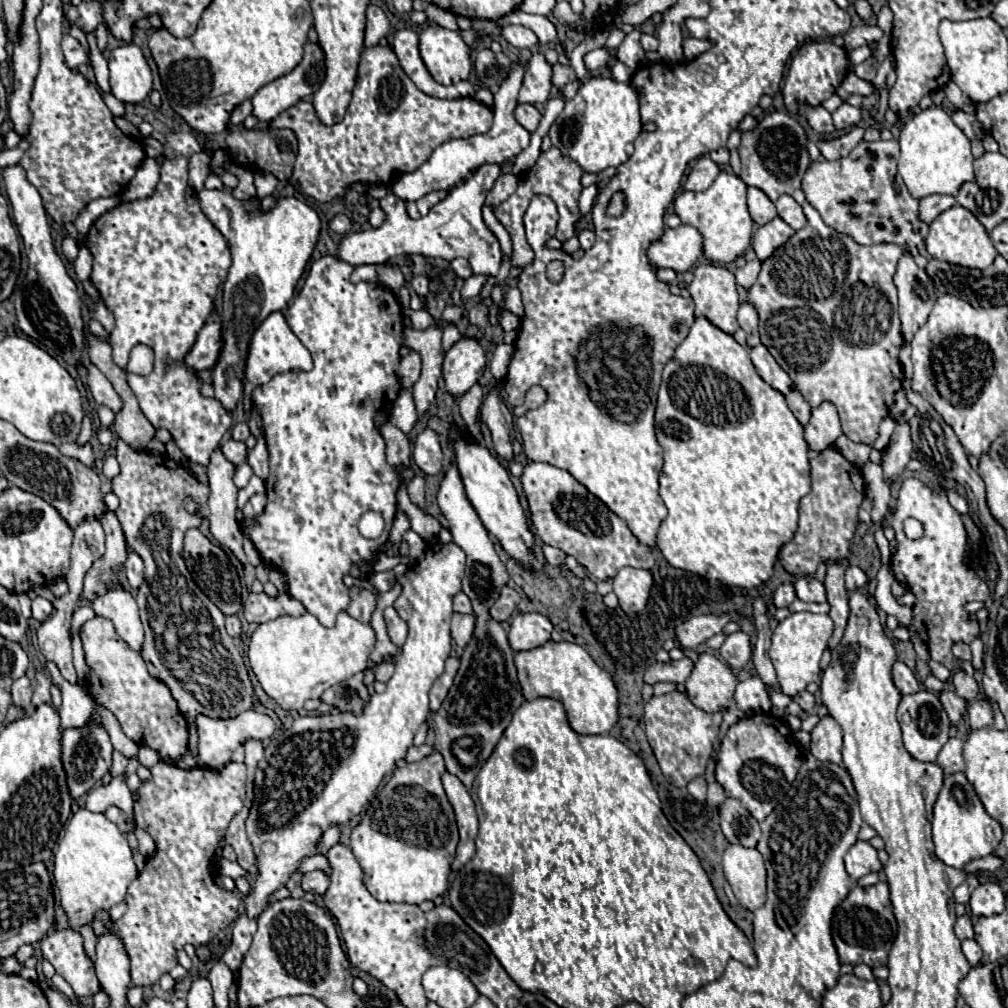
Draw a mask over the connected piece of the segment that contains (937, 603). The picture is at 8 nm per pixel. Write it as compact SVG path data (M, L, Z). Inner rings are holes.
M905 478L903 484L901 484L901 490L899 490L899 496L895 500L895 506L889 510L889 514L885 516L883 520L883 528L893 528L895 530L895 538L897 538L897 550L893 552L891 556L891 572L893 576L897 578L897 582L901 582L903 586L907 586L913 594L915 594L915 606L913 606L913 620L911 620L911 626L909 632L917 634L927 650L929 650L929 656L943 664L945 668L949 670L955 670L959 668L959 660L953 656L951 652L951 646L957 644L957 642L963 642L963 644L971 644L977 634L979 634L979 622L977 620L971 620L971 614L965 610L965 604L967 602L973 602L973 600L985 600L989 596L989 588L987 584L965 564L965 544L967 544L967 534L965 534L965 528L963 528L963 522L961 522L961 516L951 508L951 504L947 502L947 496L945 492L941 494L935 494L933 490L941 490L941 488L933 488L933 486L925 486L921 484L917 478ZM907 516L913 516L915 520L919 520L923 524L923 538L919 540L909 540L903 532L903 520Z

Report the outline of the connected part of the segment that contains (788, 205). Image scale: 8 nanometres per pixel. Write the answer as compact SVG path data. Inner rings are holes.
M783 194L777 202L775 202L775 208L777 208L777 214L793 228L793 230L801 230L805 226L805 214L803 214L803 208L789 196L789 194Z

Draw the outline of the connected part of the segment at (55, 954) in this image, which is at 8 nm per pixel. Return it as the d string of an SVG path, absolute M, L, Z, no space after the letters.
M53 930L41 940L43 958L53 964L77 996L93 996L99 992L99 980L93 970L91 958L85 954L83 938L77 930Z

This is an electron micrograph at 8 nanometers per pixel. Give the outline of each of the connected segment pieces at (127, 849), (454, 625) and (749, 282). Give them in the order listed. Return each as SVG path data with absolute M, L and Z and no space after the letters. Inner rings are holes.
M79 808L64 828L63 840L54 851L55 882L61 892L61 904L69 916L69 924L79 928L95 920L97 910L109 910L125 898L129 884L137 876L133 850L123 832L101 812Z
M453 614L451 618L451 638L457 646L465 648L473 636L473 616L471 614Z
M753 260L753 262L747 262L743 268L737 268L735 272L735 278L737 278L737 284L741 284L743 288L751 288L757 280L757 274L761 270L761 262L759 260Z

